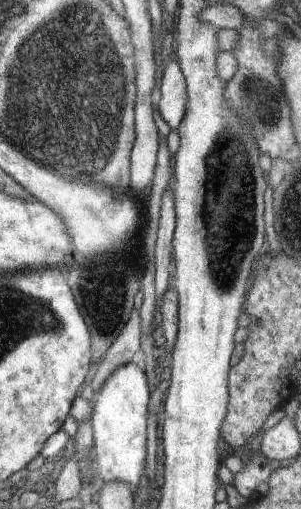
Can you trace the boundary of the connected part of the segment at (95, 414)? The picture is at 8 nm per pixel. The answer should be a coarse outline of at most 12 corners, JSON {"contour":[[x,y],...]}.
{"contour":[[131,361],[91,413],[96,473],[133,493],[146,465],[151,394]]}

